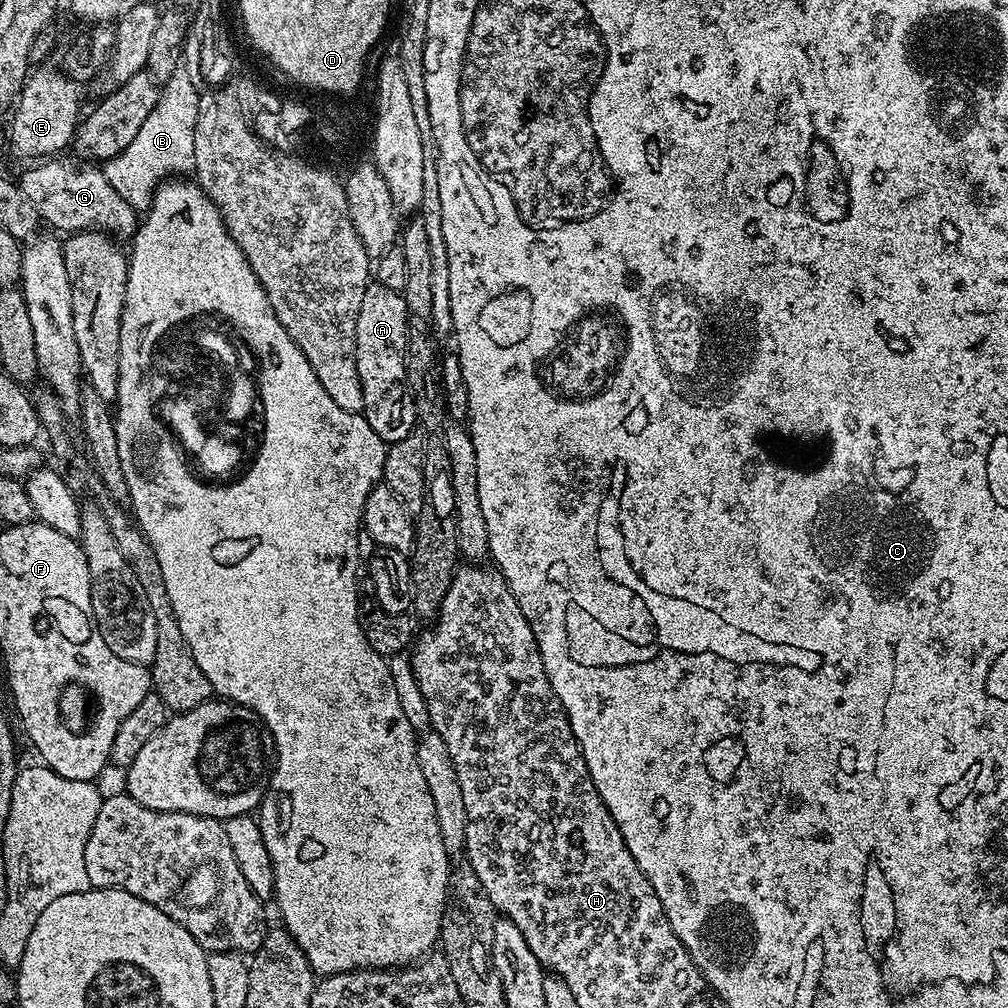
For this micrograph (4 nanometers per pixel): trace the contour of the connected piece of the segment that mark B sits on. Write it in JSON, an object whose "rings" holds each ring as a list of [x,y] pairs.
{"rings":[[[181,59],[170,78],[163,81],[159,101],[146,121],[142,122],[137,137],[103,165],[102,171],[107,181],[138,210],[149,207],[153,193],[166,179],[184,176],[194,170],[194,128],[197,125],[200,101],[200,90],[194,82],[195,77]]]}

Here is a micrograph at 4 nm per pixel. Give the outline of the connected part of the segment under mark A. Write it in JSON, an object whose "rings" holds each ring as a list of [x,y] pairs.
{"rings":[[[377,282],[369,283],[366,294],[362,294],[362,310],[358,314],[356,327],[356,361],[358,362],[358,378],[362,382],[362,398],[364,399],[363,415],[368,423],[368,430],[376,439],[383,440],[385,445],[398,442],[402,438],[413,435],[417,427],[416,407],[412,394],[408,391],[408,321],[410,313],[404,301],[403,291],[390,289]]]}

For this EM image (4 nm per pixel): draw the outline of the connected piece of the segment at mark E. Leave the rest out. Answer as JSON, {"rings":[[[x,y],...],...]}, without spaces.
{"rings":[[[43,64],[35,67],[13,107],[10,122],[10,150],[22,160],[40,160],[57,155],[75,139],[80,121],[77,83],[61,69]]]}

